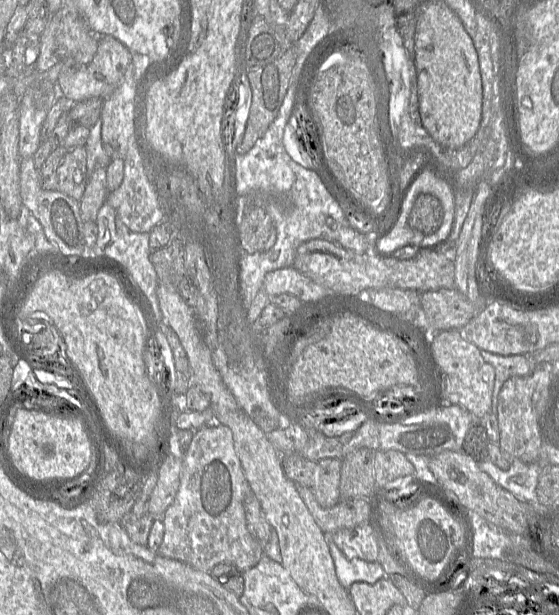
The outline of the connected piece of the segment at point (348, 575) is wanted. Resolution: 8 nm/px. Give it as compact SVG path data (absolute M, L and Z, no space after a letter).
M327 535L327 545L334 562L337 579L345 589L348 590L354 582L374 584L386 576L383 566L378 561L347 558L332 540L332 535Z

